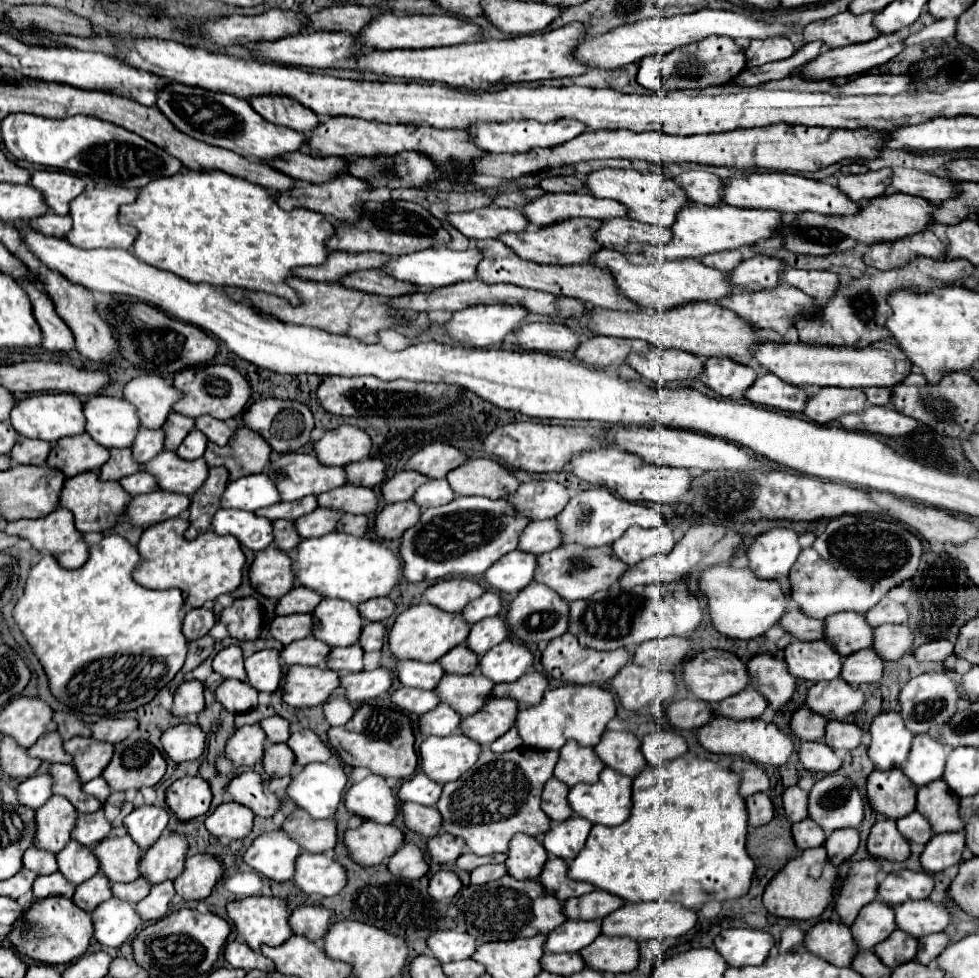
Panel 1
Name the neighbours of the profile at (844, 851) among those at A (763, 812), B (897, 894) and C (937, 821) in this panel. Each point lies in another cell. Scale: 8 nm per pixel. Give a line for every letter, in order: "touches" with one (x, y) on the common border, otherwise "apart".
A: apart
B: apart
C: apart

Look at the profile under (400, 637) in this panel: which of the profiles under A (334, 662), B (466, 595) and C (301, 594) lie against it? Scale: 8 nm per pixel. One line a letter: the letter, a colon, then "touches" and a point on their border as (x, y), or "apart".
A: apart
B: touches (440, 608)
C: apart

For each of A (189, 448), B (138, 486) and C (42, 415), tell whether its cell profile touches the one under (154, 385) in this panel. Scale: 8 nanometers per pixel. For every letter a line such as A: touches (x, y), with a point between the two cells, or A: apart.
A: apart
B: apart
C: apart

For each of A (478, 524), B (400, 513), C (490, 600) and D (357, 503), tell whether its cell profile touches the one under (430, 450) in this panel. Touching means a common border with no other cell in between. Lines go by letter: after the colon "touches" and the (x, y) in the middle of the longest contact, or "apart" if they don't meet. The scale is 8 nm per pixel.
A: apart
B: apart
C: apart
D: apart

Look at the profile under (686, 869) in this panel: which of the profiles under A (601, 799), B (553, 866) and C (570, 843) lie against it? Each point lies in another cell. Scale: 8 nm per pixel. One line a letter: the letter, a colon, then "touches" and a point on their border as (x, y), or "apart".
A: touches (629, 813)
B: touches (578, 880)
C: touches (583, 845)

